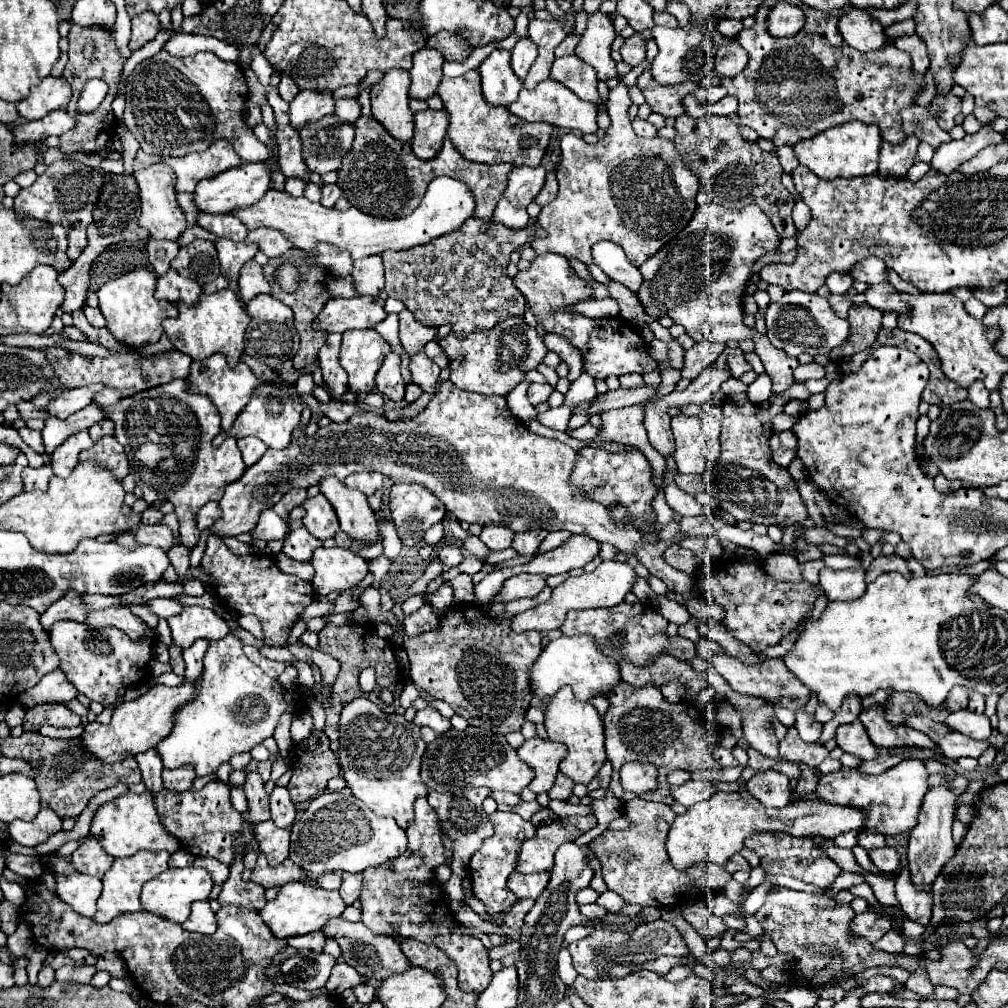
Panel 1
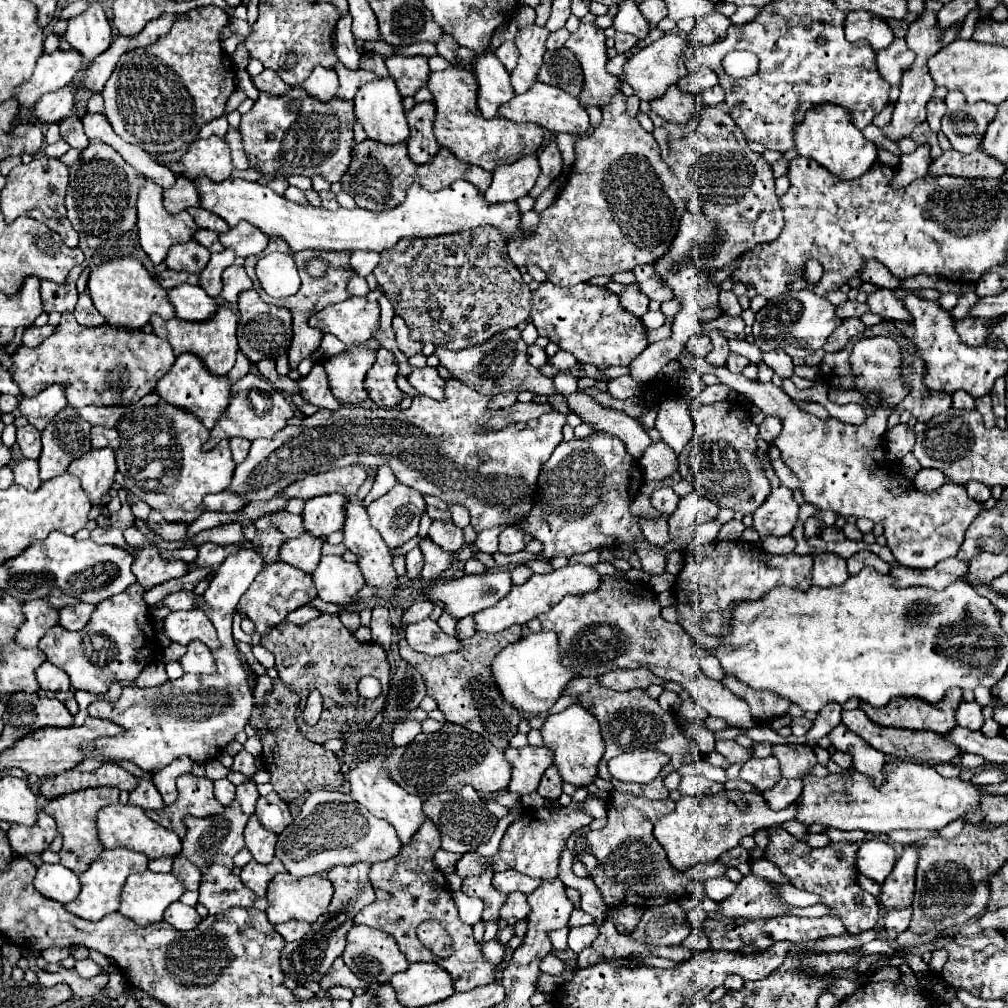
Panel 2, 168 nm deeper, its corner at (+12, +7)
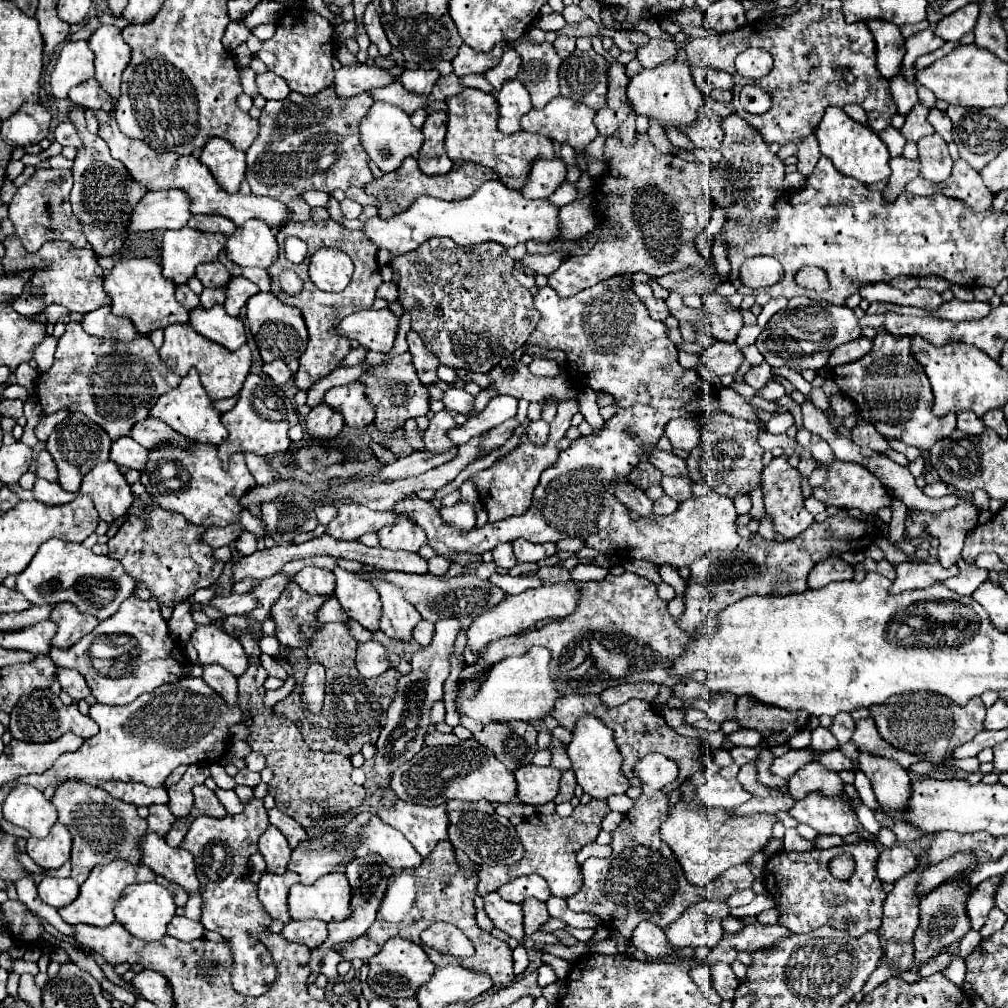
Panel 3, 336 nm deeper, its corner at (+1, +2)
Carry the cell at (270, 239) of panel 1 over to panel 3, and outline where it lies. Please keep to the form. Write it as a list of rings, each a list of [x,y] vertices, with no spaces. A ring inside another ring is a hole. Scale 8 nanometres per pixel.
[[[249,219],[233,235],[227,237],[227,257],[239,267],[263,267],[267,269],[277,261],[277,241],[273,229],[259,221]]]

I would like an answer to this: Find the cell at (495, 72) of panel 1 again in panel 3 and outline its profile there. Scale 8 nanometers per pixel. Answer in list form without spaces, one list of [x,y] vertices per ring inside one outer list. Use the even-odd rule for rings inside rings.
[[[507,81],[503,89],[497,93],[499,103],[499,131],[505,135],[521,131],[519,119],[533,109],[529,91],[517,81]]]

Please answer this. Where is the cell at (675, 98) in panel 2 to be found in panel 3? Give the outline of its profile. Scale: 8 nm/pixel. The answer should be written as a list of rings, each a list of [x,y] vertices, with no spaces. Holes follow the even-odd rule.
[[[705,105],[699,113],[699,119],[691,125],[681,129],[699,149],[721,149],[723,141],[723,129],[721,129],[721,117]]]

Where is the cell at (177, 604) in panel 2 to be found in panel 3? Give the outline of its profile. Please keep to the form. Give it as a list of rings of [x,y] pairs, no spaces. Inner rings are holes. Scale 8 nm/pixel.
[[[233,593],[227,597],[211,599],[211,607],[217,607],[223,615],[243,615],[257,607],[257,599],[251,593],[245,593],[245,595]]]

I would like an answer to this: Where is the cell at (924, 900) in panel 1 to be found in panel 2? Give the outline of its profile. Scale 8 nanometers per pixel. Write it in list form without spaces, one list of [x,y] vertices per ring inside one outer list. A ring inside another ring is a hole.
[[[904,908],[904,910],[890,910],[890,912],[888,912],[888,916],[886,916],[886,924],[884,924],[886,938],[894,940],[900,932],[908,930],[910,920],[912,920],[912,908]]]

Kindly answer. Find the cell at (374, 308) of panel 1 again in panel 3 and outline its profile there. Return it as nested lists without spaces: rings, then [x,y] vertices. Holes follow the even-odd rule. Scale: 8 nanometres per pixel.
[[[365,309],[361,313],[345,317],[337,327],[337,333],[343,333],[345,337],[359,341],[359,345],[367,347],[369,351],[389,353],[395,345],[397,329],[399,329],[399,319],[393,311]]]

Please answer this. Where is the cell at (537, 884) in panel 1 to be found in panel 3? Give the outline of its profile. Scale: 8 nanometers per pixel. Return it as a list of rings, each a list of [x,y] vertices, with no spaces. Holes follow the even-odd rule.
[[[525,875],[509,881],[499,889],[499,895],[511,903],[523,903],[527,897],[535,897],[539,901],[547,901],[551,897],[545,879],[539,875]]]

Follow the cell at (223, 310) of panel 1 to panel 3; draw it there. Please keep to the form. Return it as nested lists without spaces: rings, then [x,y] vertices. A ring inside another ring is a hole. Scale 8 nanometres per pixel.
[[[169,325],[165,329],[165,343],[159,349],[159,357],[169,369],[173,369],[181,377],[185,377],[189,369],[195,367],[199,371],[201,385],[205,387],[211,401],[235,397],[241,391],[243,381],[251,369],[251,351],[247,345],[237,351],[225,351],[225,347],[201,337],[189,325]]]

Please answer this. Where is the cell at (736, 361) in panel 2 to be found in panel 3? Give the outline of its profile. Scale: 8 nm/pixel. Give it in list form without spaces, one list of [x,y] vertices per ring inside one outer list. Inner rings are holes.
[[[763,361],[761,365],[749,369],[749,373],[745,375],[745,381],[747,381],[753,389],[759,391],[759,389],[763,389],[763,387],[767,385],[767,381],[771,379],[771,375],[773,375],[773,373],[771,373],[771,367]]]

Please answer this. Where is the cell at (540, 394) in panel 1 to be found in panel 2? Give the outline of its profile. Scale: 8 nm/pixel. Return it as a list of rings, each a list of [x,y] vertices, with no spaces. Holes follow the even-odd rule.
[[[502,392],[502,394],[496,394],[494,396],[494,404],[498,404],[500,408],[506,408],[506,406],[512,406],[518,402],[518,392]]]

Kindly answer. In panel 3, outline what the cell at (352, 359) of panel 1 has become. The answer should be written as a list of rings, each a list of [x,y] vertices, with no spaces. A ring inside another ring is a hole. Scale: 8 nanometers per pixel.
[[[359,381],[329,389],[323,401],[335,411],[343,413],[345,425],[349,427],[365,427],[373,421],[373,407],[365,401],[363,385]]]

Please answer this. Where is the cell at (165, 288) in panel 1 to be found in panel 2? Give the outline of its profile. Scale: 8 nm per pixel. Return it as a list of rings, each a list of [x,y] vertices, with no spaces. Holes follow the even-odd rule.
[[[190,284],[170,288],[168,300],[172,302],[176,316],[182,320],[206,320],[206,316],[212,316],[214,308],[218,308],[218,302],[212,296],[208,296],[200,286]]]

